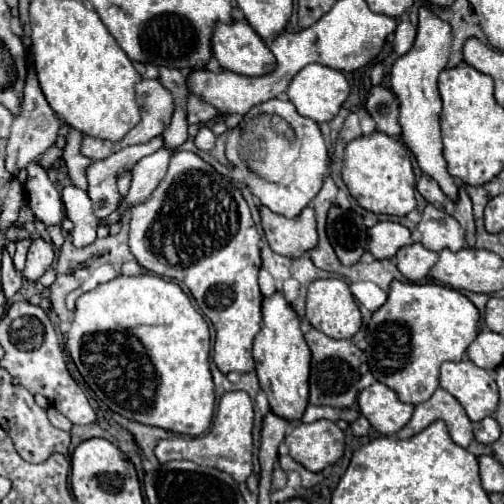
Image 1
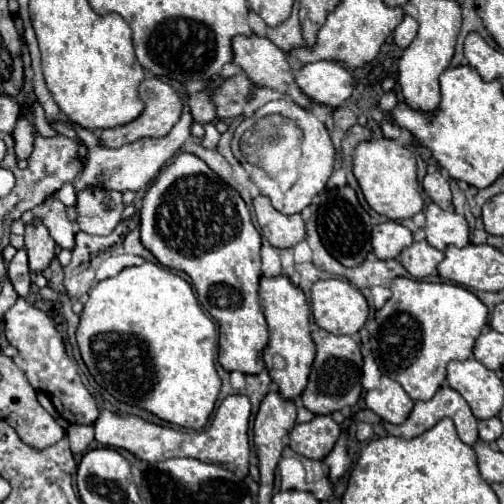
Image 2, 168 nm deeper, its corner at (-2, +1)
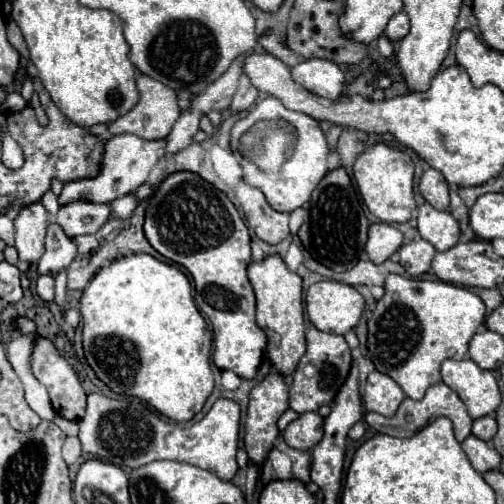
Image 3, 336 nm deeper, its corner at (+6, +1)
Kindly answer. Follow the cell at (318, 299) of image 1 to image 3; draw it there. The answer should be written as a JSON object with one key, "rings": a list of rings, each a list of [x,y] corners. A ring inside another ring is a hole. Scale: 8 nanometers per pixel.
{"rings":[[[322,280],[312,284],[306,292],[306,312],[318,330],[346,334],[358,324],[362,310],[362,294],[342,282]]]}

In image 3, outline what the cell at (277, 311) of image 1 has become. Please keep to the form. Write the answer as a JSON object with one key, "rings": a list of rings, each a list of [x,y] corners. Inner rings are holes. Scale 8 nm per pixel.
{"rings":[[[270,254],[260,262],[250,262],[248,280],[256,294],[256,320],[258,326],[268,336],[268,358],[276,370],[284,376],[290,376],[304,350],[304,306],[302,306],[302,278],[296,272],[290,272],[284,260],[278,254]]]}

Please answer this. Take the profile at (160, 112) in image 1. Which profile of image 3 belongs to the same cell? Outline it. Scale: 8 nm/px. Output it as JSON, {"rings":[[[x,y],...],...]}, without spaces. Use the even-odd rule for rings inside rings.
{"rings":[[[140,76],[136,86],[138,86],[138,92],[140,92],[138,104],[128,114],[124,114],[116,122],[112,122],[110,132],[112,134],[136,134],[144,140],[164,140],[170,134],[174,122],[180,116],[176,92],[172,88],[164,86],[162,82],[156,82],[150,76]]]}

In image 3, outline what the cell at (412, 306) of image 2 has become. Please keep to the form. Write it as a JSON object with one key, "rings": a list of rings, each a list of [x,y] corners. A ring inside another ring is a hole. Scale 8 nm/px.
{"rings":[[[388,274],[384,288],[386,292],[368,320],[370,360],[376,370],[396,380],[408,398],[420,400],[430,386],[442,382],[440,366],[444,360],[462,360],[468,354],[468,342],[478,326],[485,323],[486,306],[469,288],[440,280],[412,280]]]}

